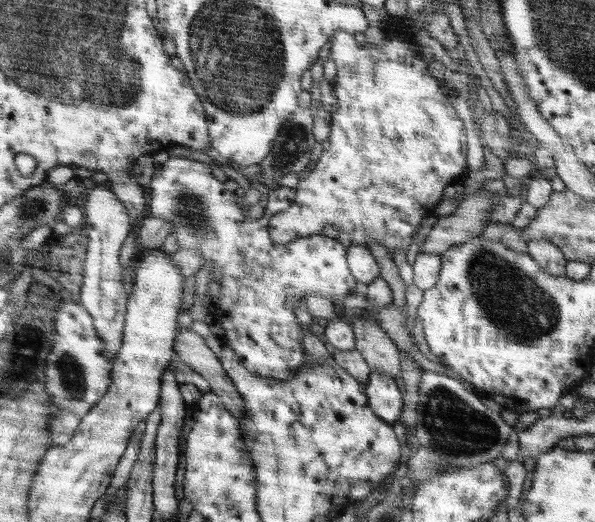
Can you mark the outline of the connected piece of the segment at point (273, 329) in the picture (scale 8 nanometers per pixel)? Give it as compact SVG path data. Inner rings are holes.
M171 157L160 166L161 169L154 172L149 184L149 215L170 220L173 225L171 233L179 248L199 251L203 257L203 265L205 261L214 263L214 279L211 282L219 285L220 293L219 304L210 313L222 322L222 341L231 345L237 358L248 371L276 379L292 377L300 368L306 366L305 353L302 353L305 347L302 347L300 341L300 325L294 317L294 305L304 295L320 295L333 303L343 303L349 293L357 291L354 289L355 277L350 275L347 257L344 257L347 255L344 245L340 245L338 239L330 239L321 233L314 237L299 238L286 245L272 241L271 217L295 203L297 194L294 188L280 185L280 188L271 191L262 217L250 221L246 219L246 209L238 205L234 192L228 191L224 183L212 177L206 164L185 157Z

